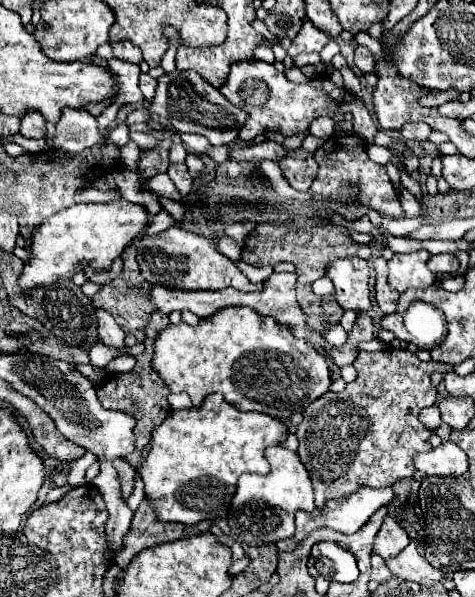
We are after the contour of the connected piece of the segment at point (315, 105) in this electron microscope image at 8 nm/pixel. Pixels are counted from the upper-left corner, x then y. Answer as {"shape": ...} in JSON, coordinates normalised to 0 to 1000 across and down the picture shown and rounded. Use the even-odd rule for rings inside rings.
{"shape":[[[507,102],[486,112],[482,132],[469,139],[461,149],[482,173],[495,179],[507,179],[524,196],[516,209],[507,213],[503,229],[512,236],[533,236],[533,229],[554,226],[554,223],[592,223],[596,229],[617,229],[617,226],[646,226],[651,209],[663,196],[688,193],[701,196],[709,186],[718,189],[743,189],[743,216],[747,223],[773,236],[773,243],[789,240],[789,223],[798,219],[789,203],[781,199],[777,186],[768,183],[764,169],[747,159],[739,159],[731,149],[705,146],[693,129],[663,129],[642,142],[613,139],[596,122],[587,122],[575,109],[554,106],[554,102]],[[566,159],[566,166],[562,166]]]}

